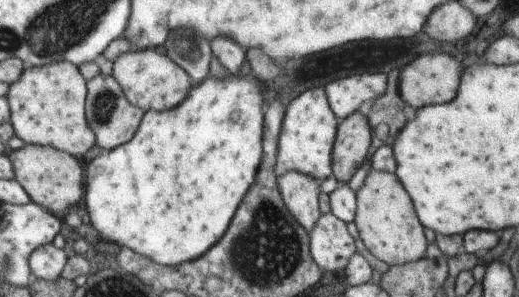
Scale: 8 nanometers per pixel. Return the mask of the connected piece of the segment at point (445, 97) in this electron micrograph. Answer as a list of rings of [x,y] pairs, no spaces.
[[[445,53],[423,54],[401,69],[399,92],[402,99],[412,107],[423,108],[440,103],[448,103],[456,97],[461,82],[460,62]]]

